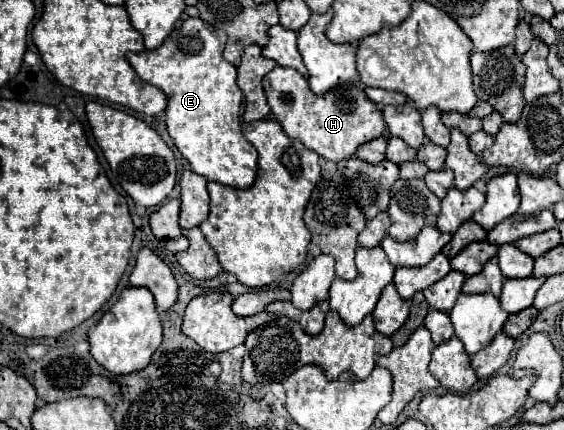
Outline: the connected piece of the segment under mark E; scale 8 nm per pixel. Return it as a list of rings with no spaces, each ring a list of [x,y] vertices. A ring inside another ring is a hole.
[[[189,17],[159,49],[129,53],[127,61],[143,81],[165,91],[169,99],[167,131],[189,161],[191,171],[227,187],[247,189],[255,183],[257,151],[239,127],[243,93],[237,85],[237,69],[223,59],[225,41],[225,33]]]

